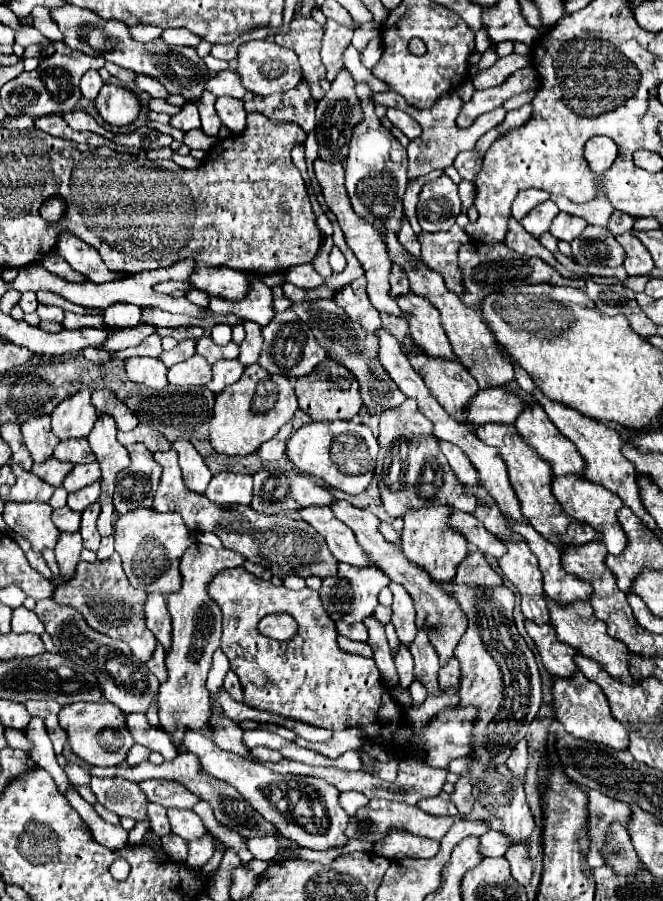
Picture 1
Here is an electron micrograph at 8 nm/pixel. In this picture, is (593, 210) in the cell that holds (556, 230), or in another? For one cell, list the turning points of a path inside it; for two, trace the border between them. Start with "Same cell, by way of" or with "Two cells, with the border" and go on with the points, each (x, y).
Two cells, with the border (560, 211), (565, 211), (569, 214), (583, 218), (583, 220), (586, 220), (588, 222), (589, 226)

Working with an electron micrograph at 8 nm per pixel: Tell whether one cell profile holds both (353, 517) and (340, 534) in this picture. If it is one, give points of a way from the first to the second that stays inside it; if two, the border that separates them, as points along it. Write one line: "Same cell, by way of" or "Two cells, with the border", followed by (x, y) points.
Two cells, with the border (330, 507), (335, 516), (353, 530), (363, 550), (376, 562), (376, 567)

